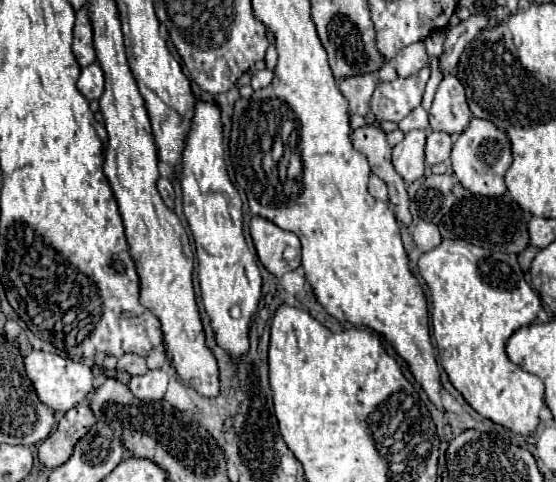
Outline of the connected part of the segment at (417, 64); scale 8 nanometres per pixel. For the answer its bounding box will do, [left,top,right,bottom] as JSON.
[395,43,427,77]

